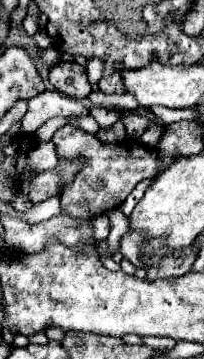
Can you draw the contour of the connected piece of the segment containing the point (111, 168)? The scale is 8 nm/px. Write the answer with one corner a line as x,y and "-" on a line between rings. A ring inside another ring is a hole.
65,124
55,132
53,144
57,146
59,162
71,160
81,164
81,170
77,172
73,182
65,184
61,192
63,212
77,220
93,220
95,216
121,206
141,180
157,176
157,154
153,148
143,146
139,140
127,138
117,144
103,144
93,134

